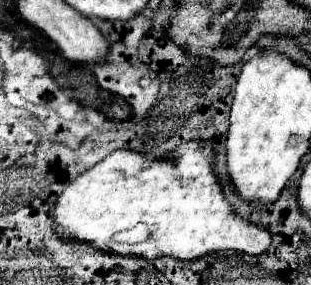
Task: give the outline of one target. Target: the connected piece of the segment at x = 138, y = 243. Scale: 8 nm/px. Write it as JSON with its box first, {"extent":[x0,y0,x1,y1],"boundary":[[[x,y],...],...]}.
{"extent":[53,142,271,260],"boundary":[[[183,142],[169,160],[155,160],[151,156],[115,150],[93,168],[77,176],[57,198],[53,210],[53,232],[61,240],[87,242],[95,250],[103,250],[115,256],[139,256],[155,260],[171,256],[179,260],[197,260],[213,252],[235,250],[251,256],[263,254],[271,244],[271,234],[247,220],[237,218],[229,202],[223,198],[221,186],[213,174],[213,142]]]}

